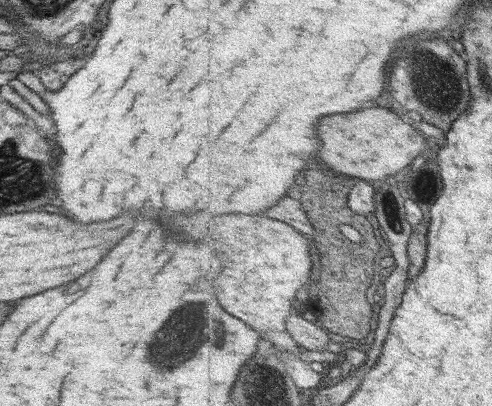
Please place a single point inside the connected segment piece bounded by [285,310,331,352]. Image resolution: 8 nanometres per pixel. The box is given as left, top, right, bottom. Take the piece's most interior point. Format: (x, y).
(305, 333)

